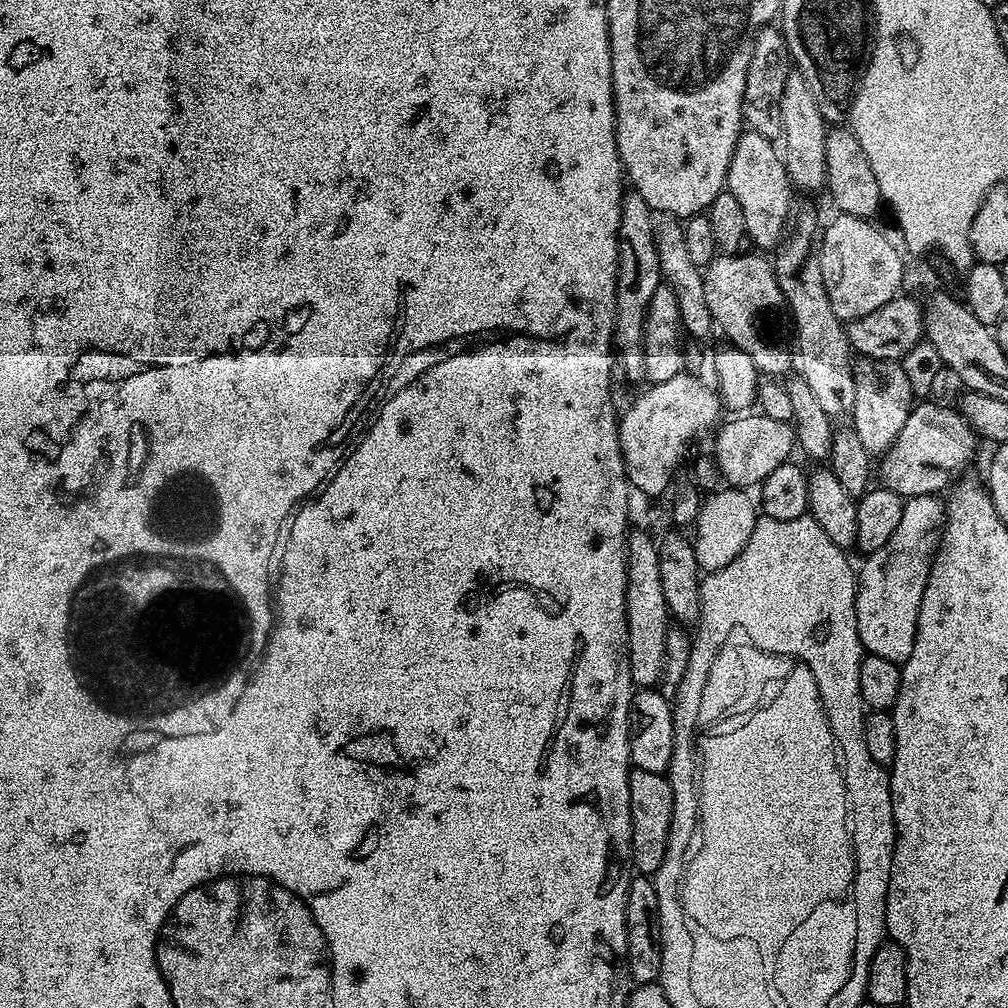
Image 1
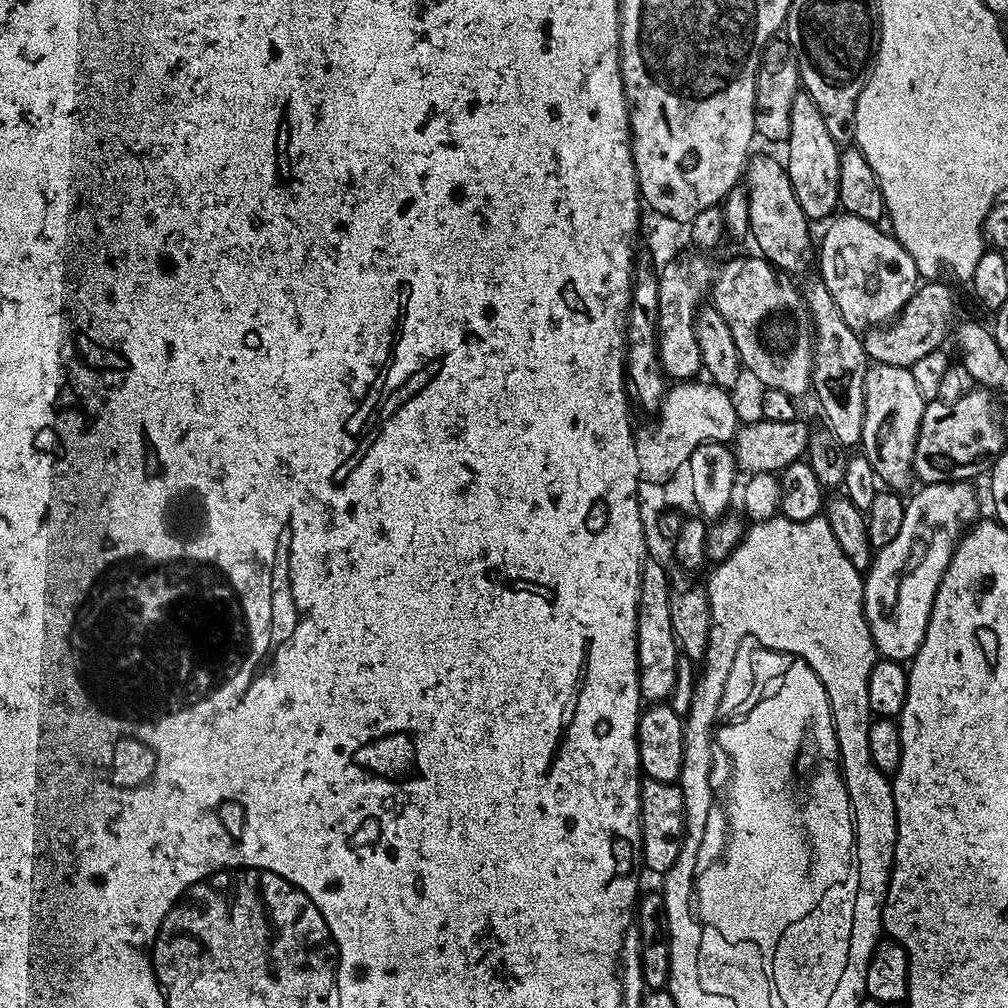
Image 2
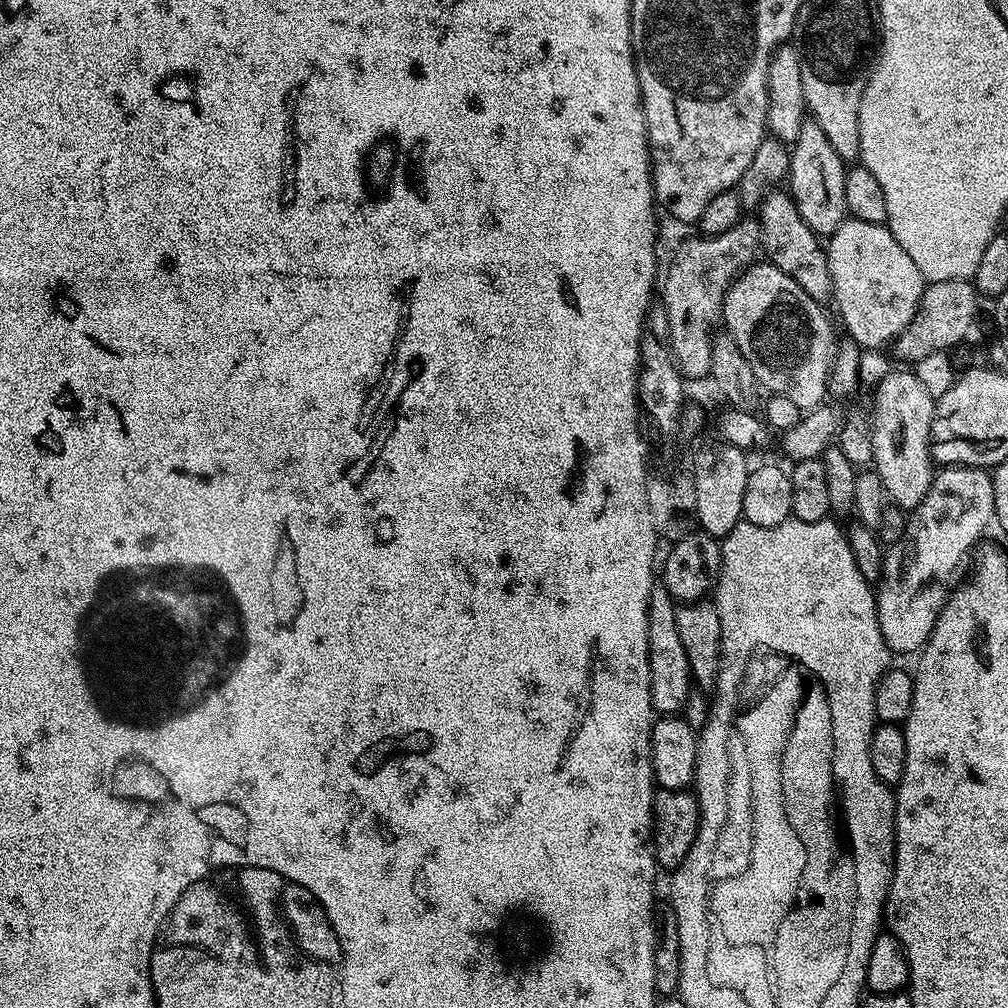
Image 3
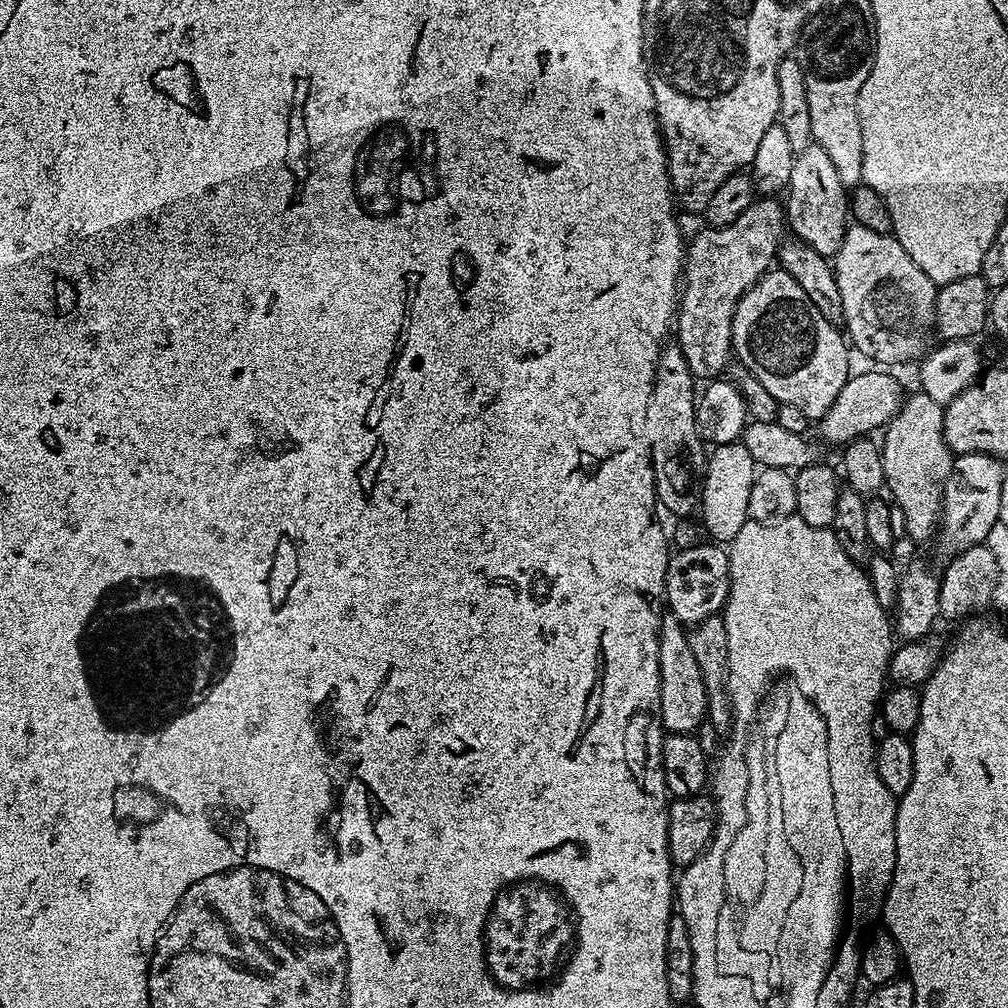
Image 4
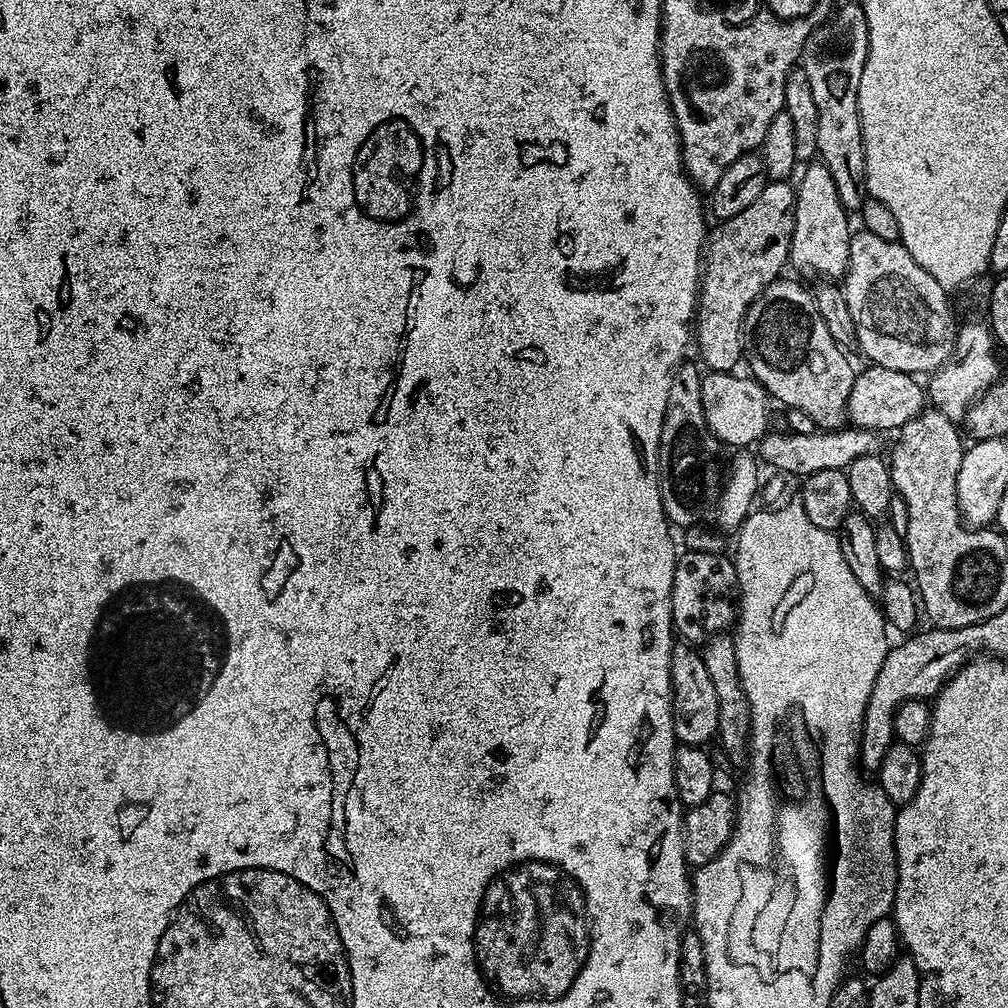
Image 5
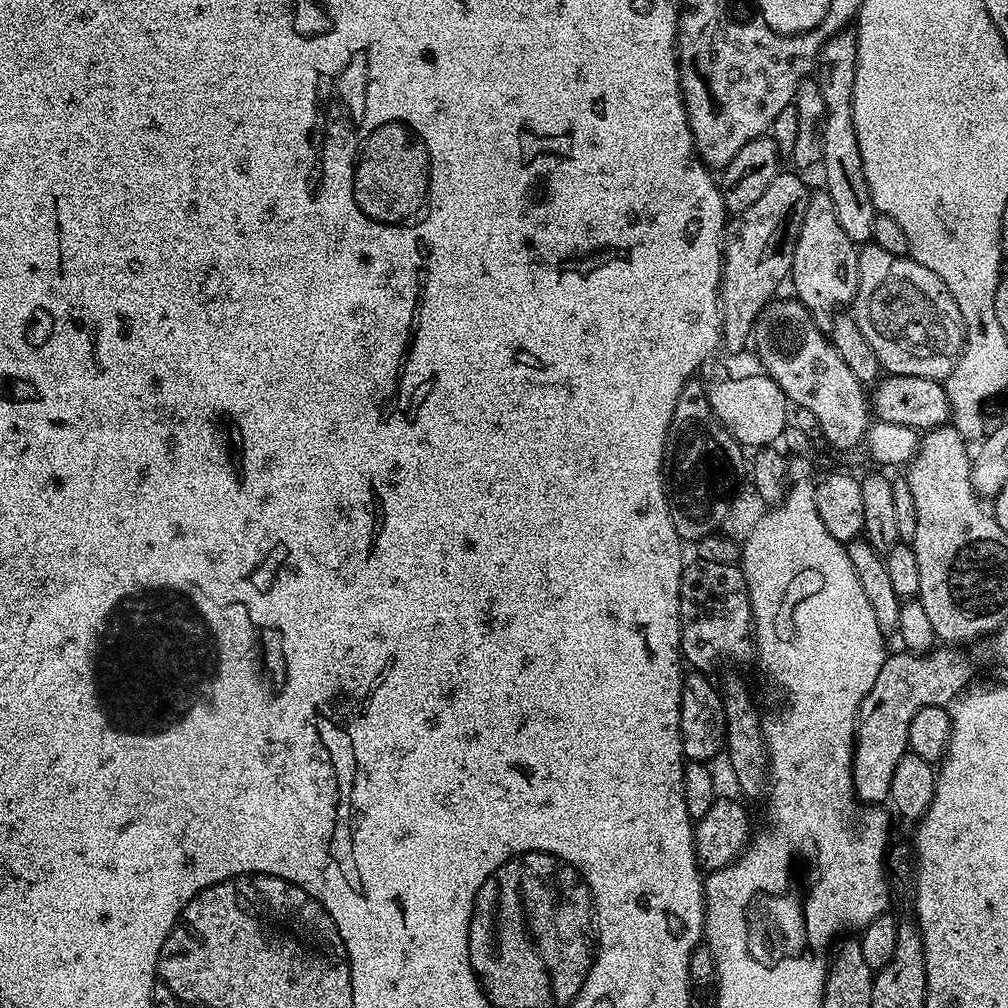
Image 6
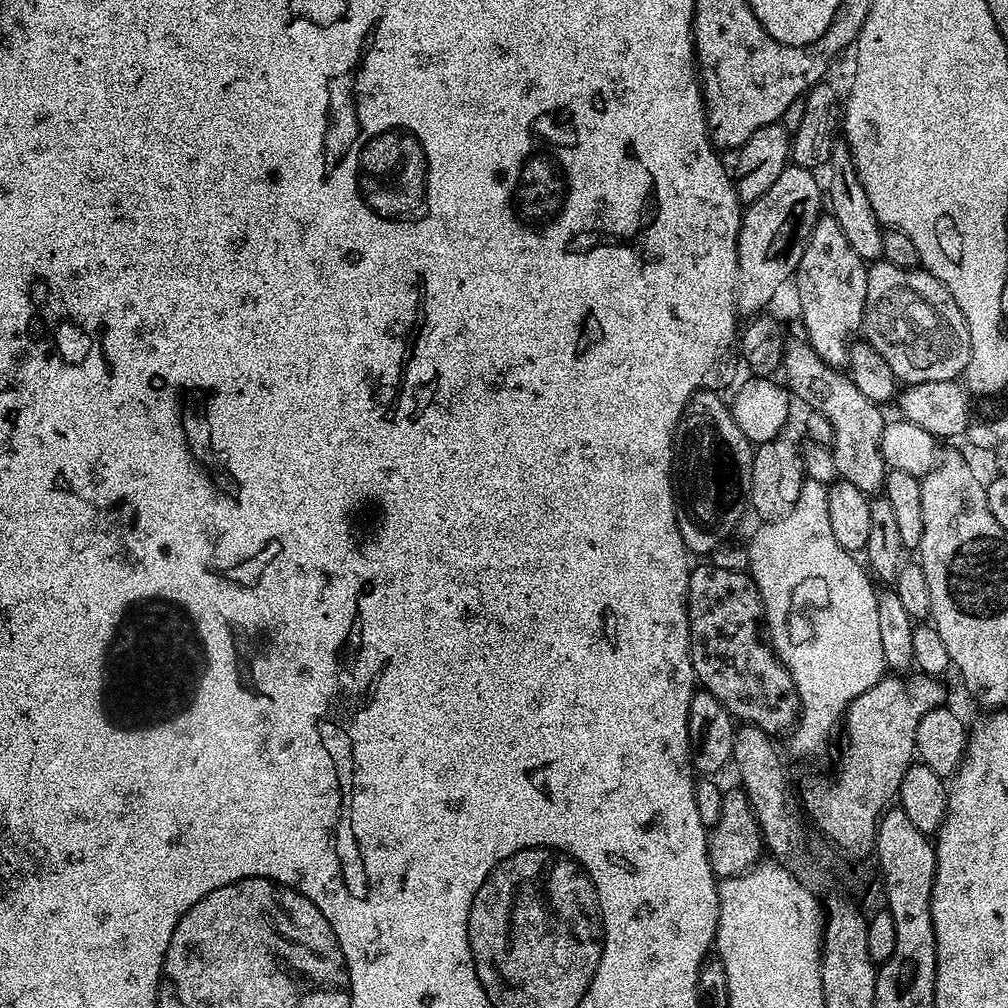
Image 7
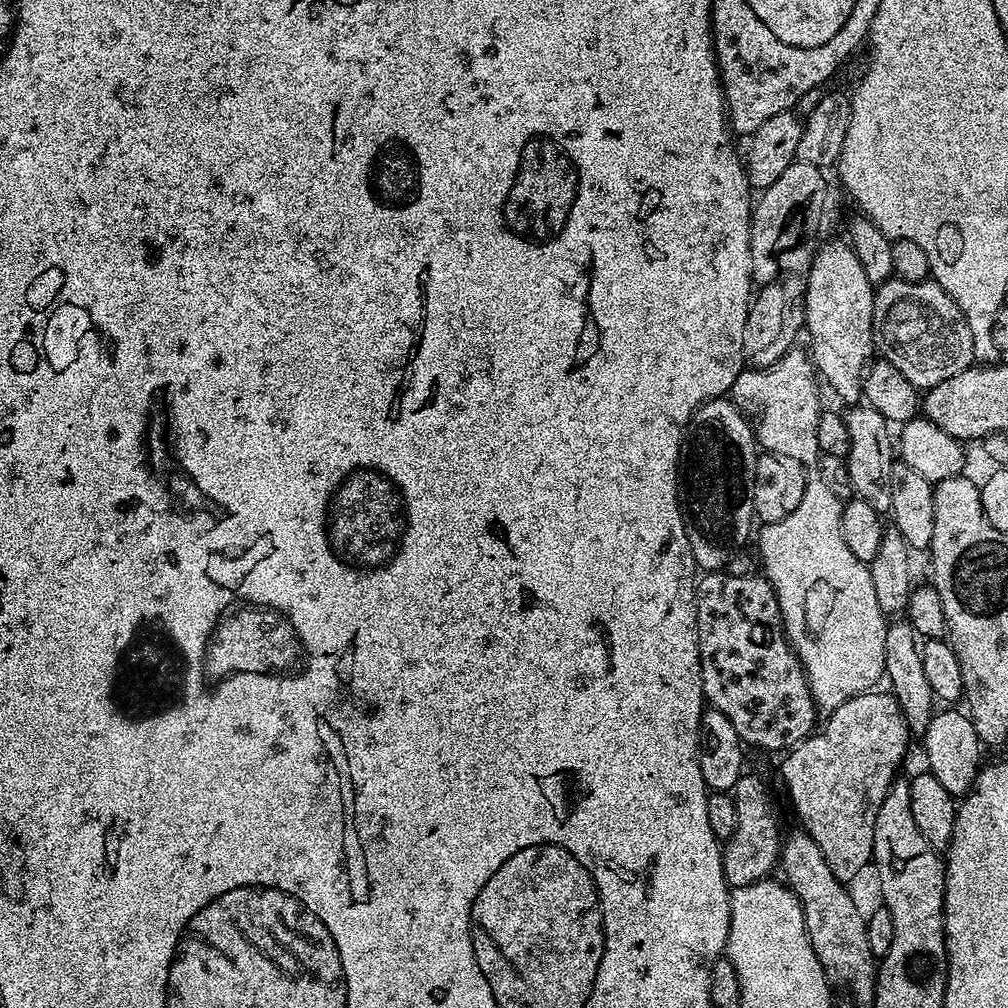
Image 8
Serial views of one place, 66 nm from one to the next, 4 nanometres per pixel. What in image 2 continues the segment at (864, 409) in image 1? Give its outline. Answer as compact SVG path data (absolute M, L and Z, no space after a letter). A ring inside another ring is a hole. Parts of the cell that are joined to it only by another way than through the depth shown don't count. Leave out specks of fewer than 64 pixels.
M873 363L864 379L864 421L862 422L862 454L874 466L877 481L885 489L911 489L914 484L912 459L920 433L926 401L914 382L911 367Z

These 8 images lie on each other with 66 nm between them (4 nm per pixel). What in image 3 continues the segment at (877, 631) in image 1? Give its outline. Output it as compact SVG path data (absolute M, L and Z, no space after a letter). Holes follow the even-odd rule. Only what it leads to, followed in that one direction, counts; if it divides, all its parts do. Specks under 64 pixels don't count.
M948 466L933 475L930 490L926 490L922 502L918 507L911 509L906 520L906 541L908 540L908 548L912 553L909 554L904 569L900 572L899 554L889 551L884 558L884 575L880 577L874 588L878 626L882 630L882 638L886 642L889 653L916 654L928 643L938 622L938 614L944 609L944 603L948 601L950 585L953 583L952 575L955 574L956 567L963 562L964 555L968 551L971 553L981 543L980 535L987 530L988 523L990 525L993 523L995 514L992 478L985 469Z

